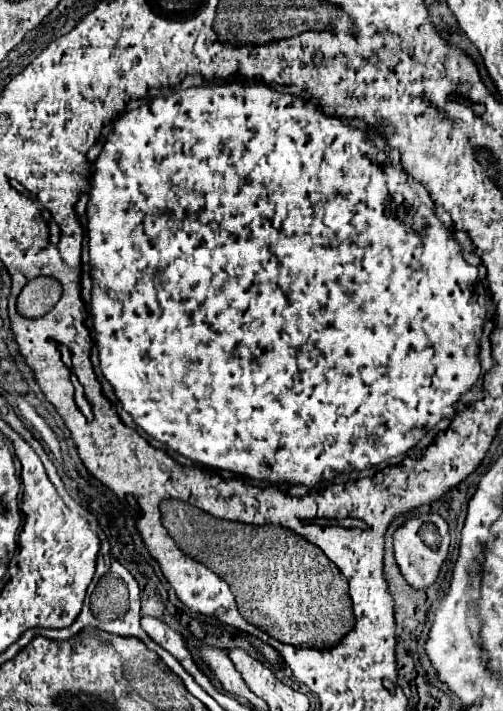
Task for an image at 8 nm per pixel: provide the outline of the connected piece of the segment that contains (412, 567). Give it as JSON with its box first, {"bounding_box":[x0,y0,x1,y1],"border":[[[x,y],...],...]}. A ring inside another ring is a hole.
{"bounding_box":[393,512,449,588],"border":[[[427,512],[423,516],[413,516],[403,526],[399,526],[393,534],[393,546],[395,546],[395,560],[403,574],[403,578],[413,588],[427,588],[435,582],[441,564],[447,558],[449,550],[449,528],[447,522],[437,512]]]}

